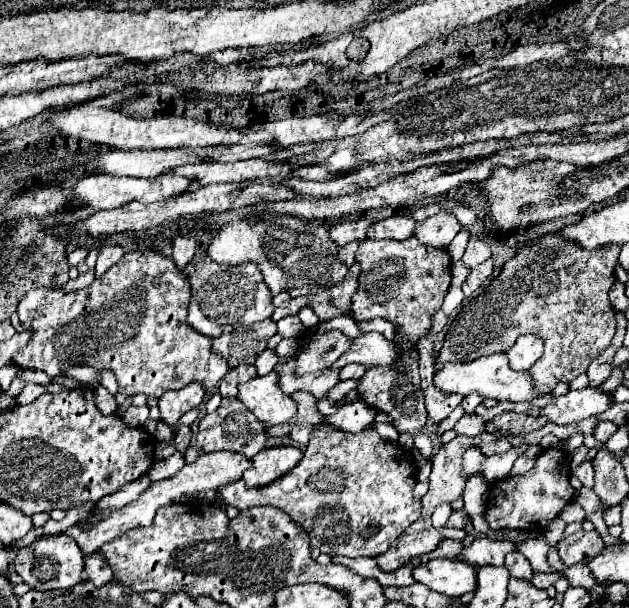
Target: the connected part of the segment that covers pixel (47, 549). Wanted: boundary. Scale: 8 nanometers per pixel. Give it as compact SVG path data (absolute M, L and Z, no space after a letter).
M58 534L58 536L50 536L50 538L42 536L30 548L26 548L18 554L16 572L24 578L24 582L32 590L46 592L46 590L56 590L56 588L72 588L84 580L84 560L86 558L84 558L80 546L74 542L74 538L70 538L66 534Z

